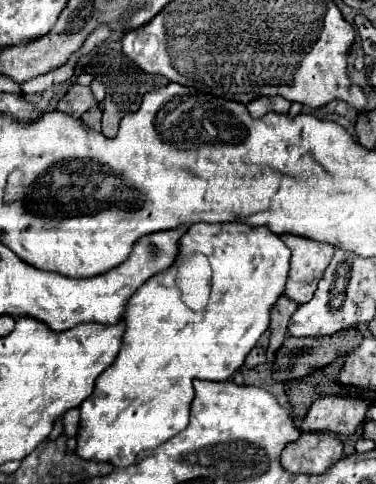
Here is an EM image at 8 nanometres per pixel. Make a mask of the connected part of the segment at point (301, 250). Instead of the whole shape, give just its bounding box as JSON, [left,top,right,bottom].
[280,234,334,304]

